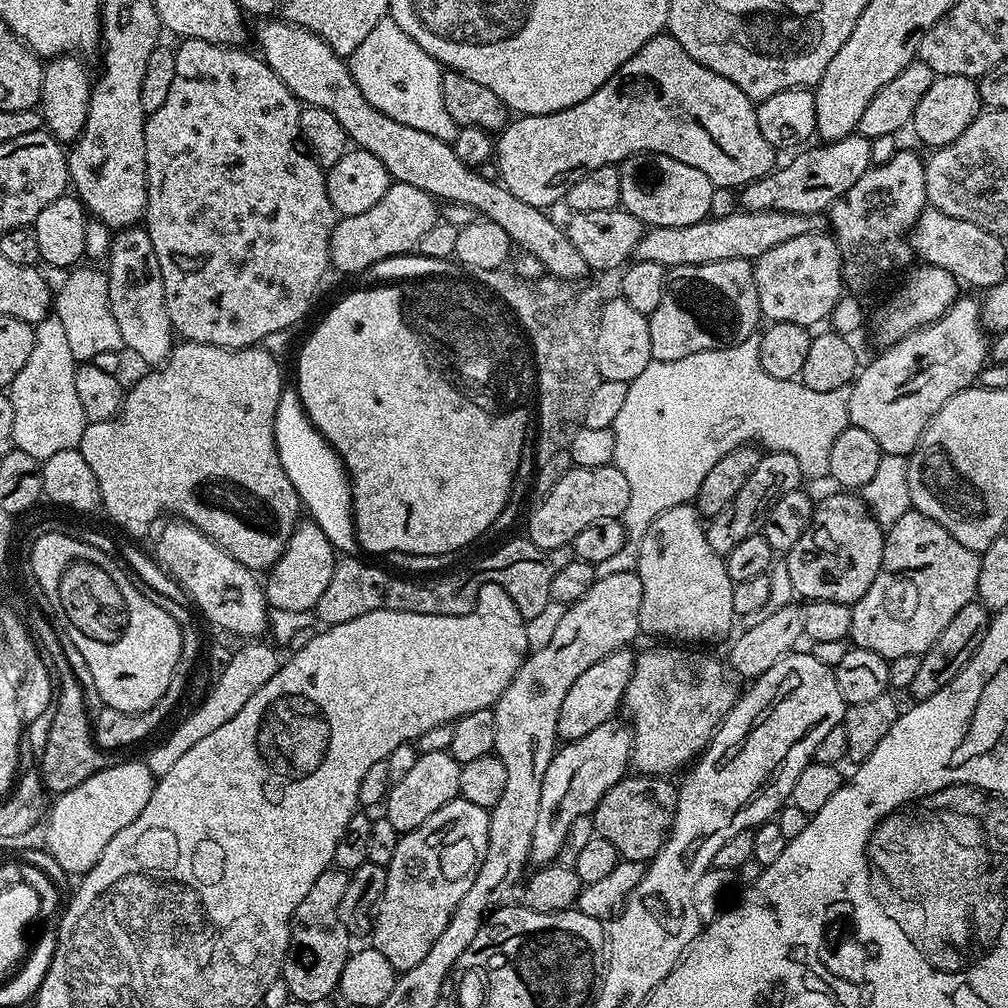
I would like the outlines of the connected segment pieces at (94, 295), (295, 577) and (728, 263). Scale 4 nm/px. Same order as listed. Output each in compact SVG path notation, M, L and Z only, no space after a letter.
M78 266L69 271L69 276L54 296L54 315L65 327L70 354L77 362L92 362L98 354L124 348L124 339L112 309L108 306L108 279L100 269Z
M311 518L301 519L290 534L290 542L286 542L286 550L282 550L278 562L274 562L272 567L267 569L263 586L269 609L278 611L315 609L318 598L322 598L326 586L330 586L330 578L334 578L337 559L337 551L319 525Z
M730 258L722 262L706 262L702 266L678 266L671 269L662 302L658 302L658 310L648 317L652 359L674 362L702 350L729 348L753 336L757 331L756 323L761 323L761 320L753 261Z

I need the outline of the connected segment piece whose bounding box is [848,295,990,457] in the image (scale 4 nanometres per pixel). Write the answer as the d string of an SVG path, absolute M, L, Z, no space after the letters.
M961 295L942 318L883 349L881 356L857 371L850 385L848 422L851 427L871 434L881 453L911 456L930 418L954 394L977 383L990 356L990 340L980 323L980 306L979 299Z

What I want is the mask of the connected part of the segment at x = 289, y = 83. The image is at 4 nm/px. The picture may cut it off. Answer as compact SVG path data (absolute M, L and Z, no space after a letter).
M264 18L257 24L260 25L254 28L254 40L256 36L259 55L270 66L270 70L282 78L284 85L296 95L301 105L313 104L322 110L330 110L330 114L342 122L342 130L349 141L356 148L365 148L374 154L374 158L386 166L395 183L418 186L418 190L426 190L426 194L433 196L437 202L475 208L483 219L498 222L498 226L502 226L502 230L506 230L512 239L513 245L519 251L521 248L529 252L545 273L557 276L560 280L577 282L583 281L584 275L589 275L586 258L578 254L567 231L561 225L559 228L545 209L530 206L530 202L514 198L514 194L510 194L503 184L482 178L477 169L462 162L455 154L453 145L442 142L442 138L414 130L414 126L402 126L402 122L386 118L382 110L374 110L374 106L366 102L366 94L358 90L345 57L334 54L334 50L330 50L322 38L297 24L289 24L283 18Z

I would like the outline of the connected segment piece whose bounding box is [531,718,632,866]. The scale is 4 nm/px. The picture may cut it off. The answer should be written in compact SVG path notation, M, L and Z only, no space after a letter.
M613 718L602 722L602 726L590 730L590 734L582 734L582 738L557 747L552 755L550 766L546 766L546 778L542 778L542 802L538 802L538 823L534 825L531 859L537 865L543 866L559 857L570 826L574 826L578 818L591 816L598 802L602 802L602 794L624 779L629 771L632 730L627 723L618 721Z

